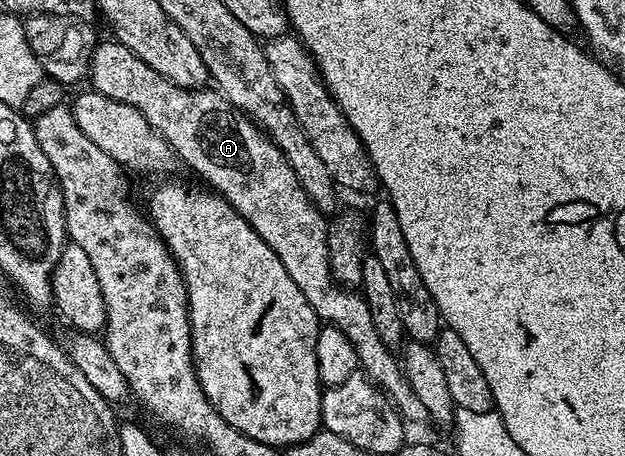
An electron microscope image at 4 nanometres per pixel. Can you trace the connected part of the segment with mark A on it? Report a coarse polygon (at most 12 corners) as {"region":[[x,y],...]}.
{"region":[[121,42],[91,89],[138,108],[274,251],[405,423],[427,423],[364,295],[333,281],[329,221],[219,89]]}

